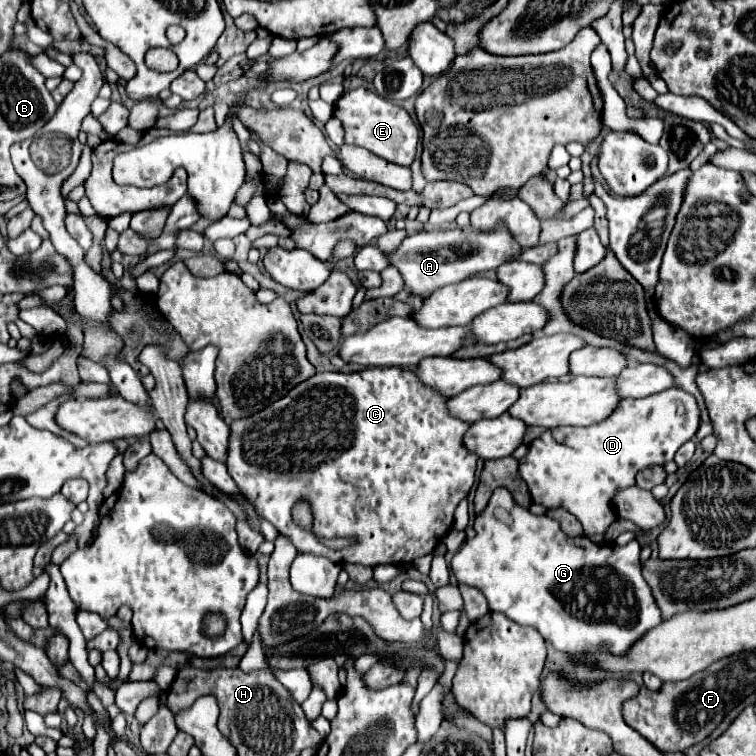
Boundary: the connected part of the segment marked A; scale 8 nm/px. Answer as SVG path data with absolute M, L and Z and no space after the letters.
M469 225L465 229L455 227L455 229L421 231L407 235L399 245L399 249L393 255L389 255L389 261L401 271L407 291L411 291L413 295L429 297L429 293L433 293L443 285L459 283L475 273L493 271L499 265L503 265L509 257L519 253L521 247L511 239L509 231L503 225L499 225L489 233L477 233Z

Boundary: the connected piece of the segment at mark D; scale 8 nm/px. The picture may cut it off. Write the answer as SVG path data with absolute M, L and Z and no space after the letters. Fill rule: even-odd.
M665 389L665 393L655 393L653 397L623 399L617 405L617 413L611 413L607 421L599 421L589 427L557 427L549 429L529 443L527 455L519 461L519 475L527 483L531 501L543 505L545 509L563 507L583 525L587 537L595 533L605 533L607 527L617 521L613 509L613 497L617 491L633 487L635 475L649 465L665 465L673 461L677 449L687 443L699 427L699 407L693 395L681 389Z

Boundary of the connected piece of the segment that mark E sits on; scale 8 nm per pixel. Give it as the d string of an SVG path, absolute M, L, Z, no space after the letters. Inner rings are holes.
M359 87L343 93L343 97L335 103L333 115L339 117L345 127L345 143L365 147L373 155L395 165L409 167L413 163L419 142L419 128L403 107L393 105L373 91Z

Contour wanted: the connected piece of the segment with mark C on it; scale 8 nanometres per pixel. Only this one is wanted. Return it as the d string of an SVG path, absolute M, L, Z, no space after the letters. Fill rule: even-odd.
M371 367L371 369L357 371L357 373L333 373L333 371L315 373L311 379L299 383L285 397L267 405L263 411L255 413L253 417L239 419L239 421L231 423L231 439L229 439L229 453L227 453L225 465L229 469L229 475L237 483L239 491L253 505L257 515L261 519L269 521L279 533L285 533L285 537L289 537L289 541L293 541L293 545L297 547L299 553L323 555L323 557L329 557L333 563L361 563L365 567L391 563L391 565L403 567L403 565L409 565L423 555L433 553L437 543L443 539L443 535L453 525L453 511L467 497L467 493L469 493L469 489L473 487L473 481L475 481L477 457L461 445L461 437L469 429L469 423L451 417L447 413L445 401L447 401L447 397L427 389L415 377L415 373L411 369L403 369L403 367ZM299 501L309 503L309 509L311 509L311 515L313 515L309 529L301 527L293 519L293 507ZM337 537L351 537L351 539L355 539L355 543L347 545L343 549L331 549L323 543L325 539L337 539Z

